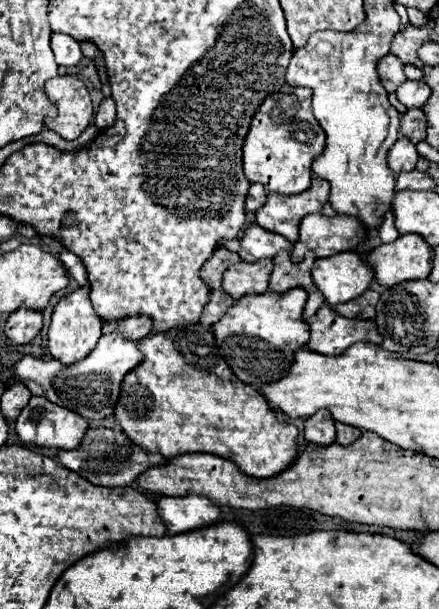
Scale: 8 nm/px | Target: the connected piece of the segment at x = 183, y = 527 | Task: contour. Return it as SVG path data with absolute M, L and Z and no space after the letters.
M200 495L158 497L156 505L160 509L160 519L172 535L220 521L220 507Z

